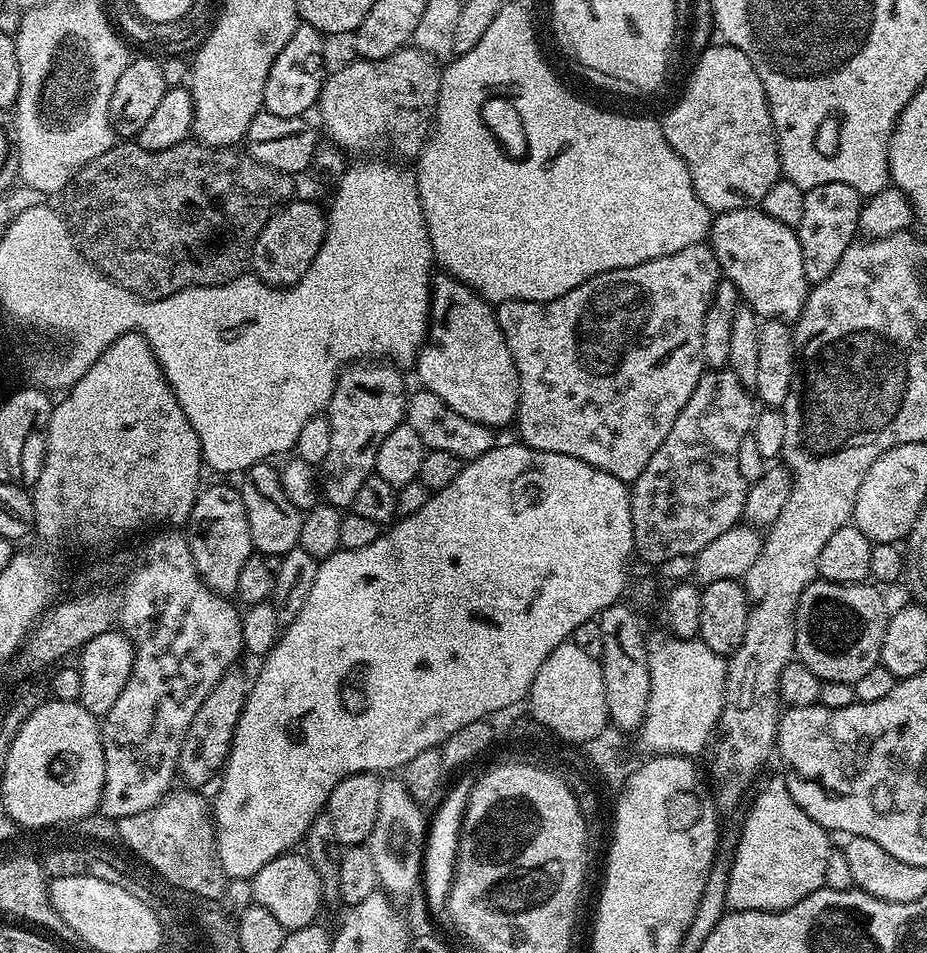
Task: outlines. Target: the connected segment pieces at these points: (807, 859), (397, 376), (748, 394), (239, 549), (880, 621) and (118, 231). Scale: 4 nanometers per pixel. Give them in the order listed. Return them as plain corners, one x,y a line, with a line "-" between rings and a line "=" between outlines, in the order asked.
777,774
758,792
732,853
726,902
734,912
780,912
794,906
794,902
802,902
806,894
825,887
826,862
834,850
834,844
828,841
828,829
811,820
806,810
794,802
783,775
=
357,362
343,369
336,380
334,394
326,409
330,426
330,450
324,463
318,468
319,491
323,499
336,508
351,509
362,482
366,482
366,478
370,478
376,471
378,446
382,446
382,441
385,440
386,434
390,434
390,430
405,423
409,393
404,392
404,376
399,371
403,372
388,362
=
728,368
705,371
698,386
694,386
694,394
690,394
690,402
686,402
682,414
674,418
666,442
654,450
654,458
646,462
646,470
642,470
631,485
632,547
637,557
641,556
653,566
665,564
668,560
692,558
710,546
718,534
726,534
726,530
741,523
750,486
738,471
738,446
749,439
757,411
753,393
744,387
738,374
=
212,484
207,488
208,485
196,494
192,513
188,515
186,539
194,566
205,586
211,592
232,594
238,586
238,574
242,566
246,566
246,558
254,554
250,522
246,518
246,506
240,497
239,487
=
819,578
812,581
806,590
802,590
798,610
796,611
796,655
821,682
846,682
855,686
858,678
863,678
868,671
880,663
882,638
886,638
886,626
890,608
884,605
884,596
875,583
839,584
=
195,139
183,140
178,146
170,146
166,150
146,150
141,144
135,142
117,142
112,145
106,154
94,158
94,162
86,162
74,178
65,186
62,193
64,208
62,215
70,234
76,243
76,249
94,265
96,269
109,280
120,284
126,290
133,292
137,298
142,300
161,300
167,296
178,294
187,288
213,288
219,284
230,282
234,278
245,275
252,258
252,247
262,234
262,226
272,217
277,208
293,199
292,192
293,177
282,170
274,170
262,162
258,162
247,151
231,148
211,148
209,144
202,144

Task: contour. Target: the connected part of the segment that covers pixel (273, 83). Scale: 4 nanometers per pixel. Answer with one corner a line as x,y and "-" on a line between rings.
299,23
290,34
290,42
282,46
282,54
274,58
274,66
270,66
270,74
266,78
263,111
278,114
282,118
291,116
303,117
317,107
320,91
326,79
323,60
323,42
325,33
319,32
314,26

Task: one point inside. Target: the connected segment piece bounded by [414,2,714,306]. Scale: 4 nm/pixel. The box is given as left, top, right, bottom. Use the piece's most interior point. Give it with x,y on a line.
586,191

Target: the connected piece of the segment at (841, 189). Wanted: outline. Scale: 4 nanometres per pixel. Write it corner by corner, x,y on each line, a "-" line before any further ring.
826,182
805,191
802,222
798,222
796,237
802,246
802,267
806,269
809,285
821,284
834,274
834,266
838,266
842,254
846,254
860,232
861,207
862,197
858,190
854,190
854,186
846,186
846,182

